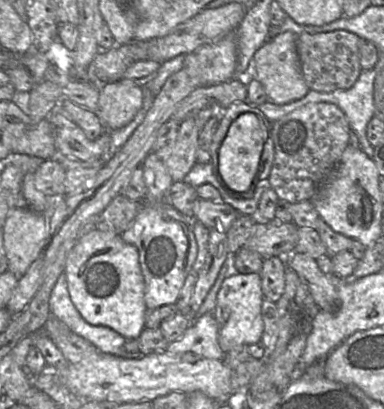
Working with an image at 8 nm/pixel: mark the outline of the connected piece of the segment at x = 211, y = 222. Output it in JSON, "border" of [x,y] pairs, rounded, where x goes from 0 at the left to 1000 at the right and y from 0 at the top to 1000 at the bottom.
{"border":[[[523,484],[508,491],[505,533],[539,560],[565,560],[586,570],[625,528],[625,521],[596,499],[555,496]]]}

